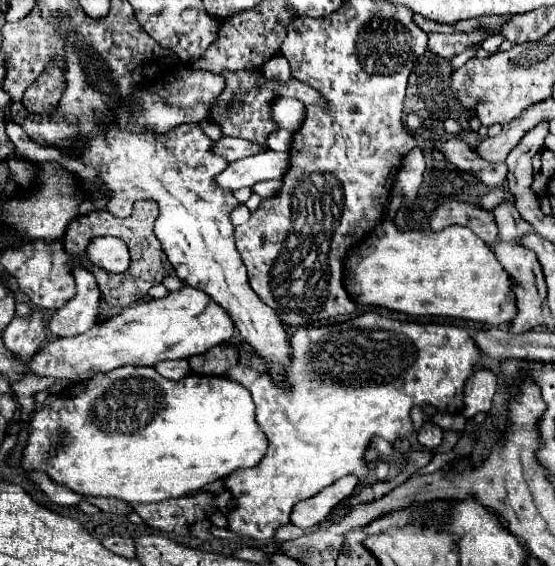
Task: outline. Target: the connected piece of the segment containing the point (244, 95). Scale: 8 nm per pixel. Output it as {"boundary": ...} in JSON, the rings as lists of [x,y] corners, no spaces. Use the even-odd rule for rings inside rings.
{"boundary":[[[227,71],[223,77],[227,81],[227,87],[211,109],[211,121],[215,121],[223,129],[223,133],[229,137],[241,137],[241,139],[265,145],[267,135],[279,128],[271,117],[271,103],[275,97],[281,97],[281,95],[295,97],[295,99],[303,101],[305,105],[321,107],[321,95],[317,95],[317,91],[313,91],[313,87],[309,87],[307,83],[301,83],[297,79],[289,79],[285,83],[267,81],[261,73],[253,73],[253,71],[233,71],[233,73]]]}

